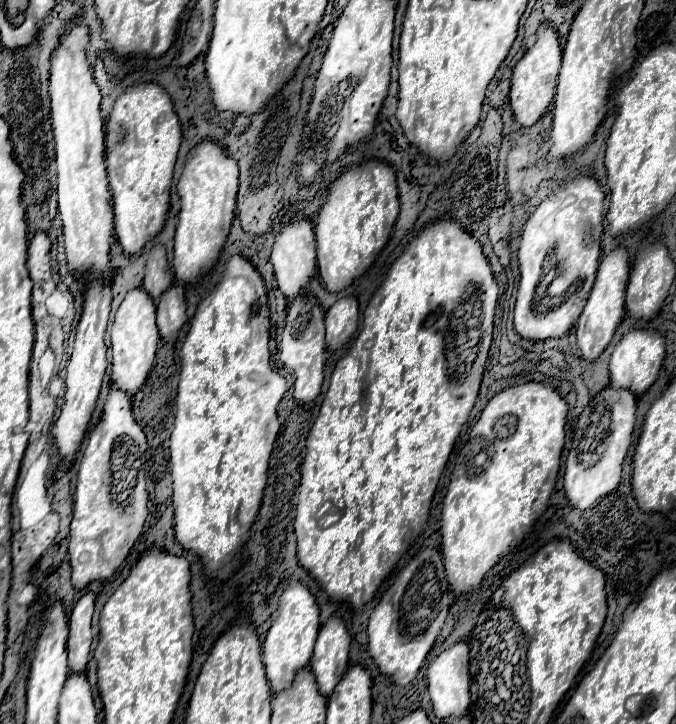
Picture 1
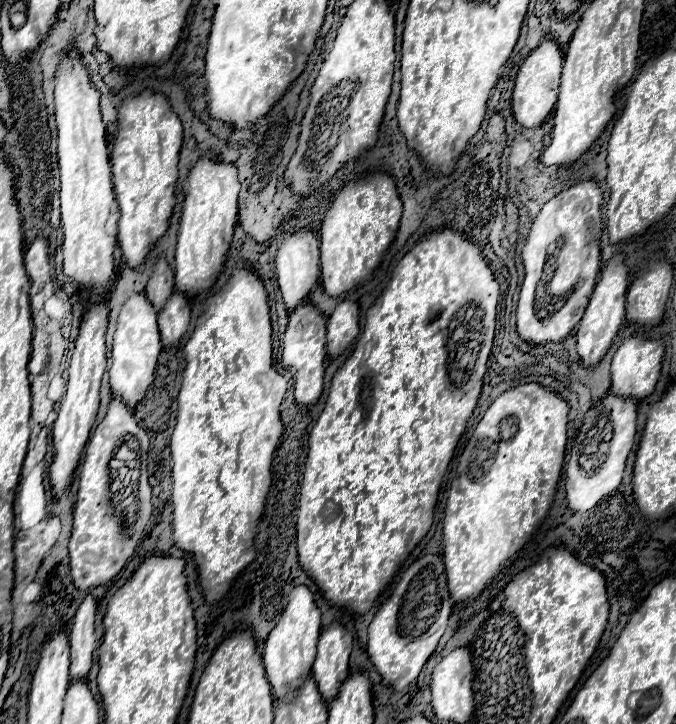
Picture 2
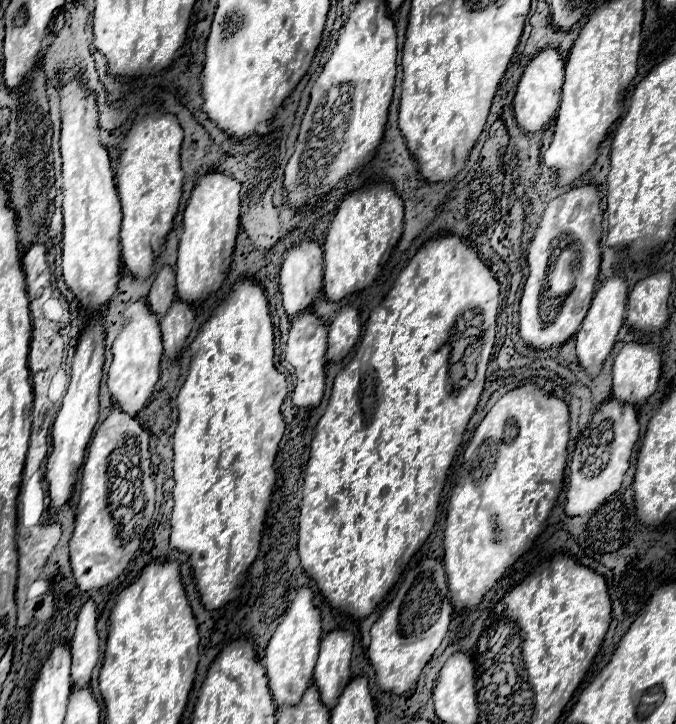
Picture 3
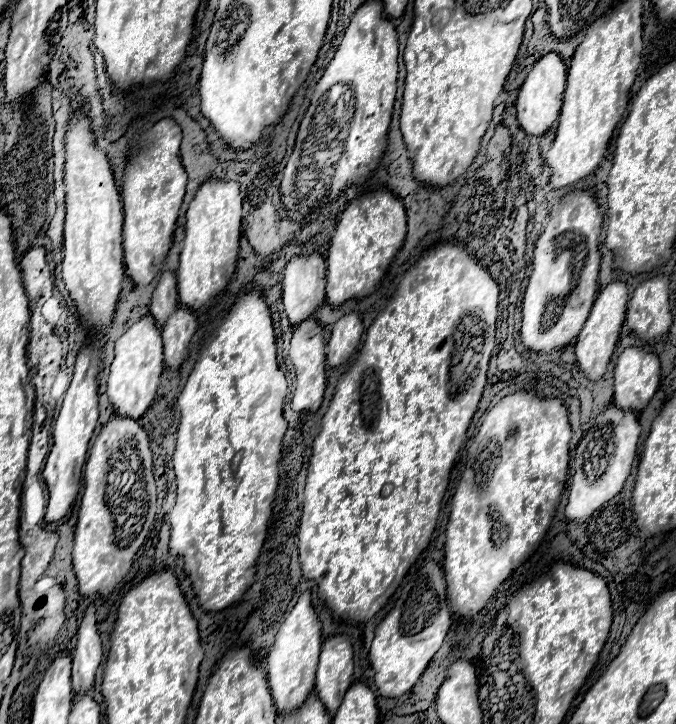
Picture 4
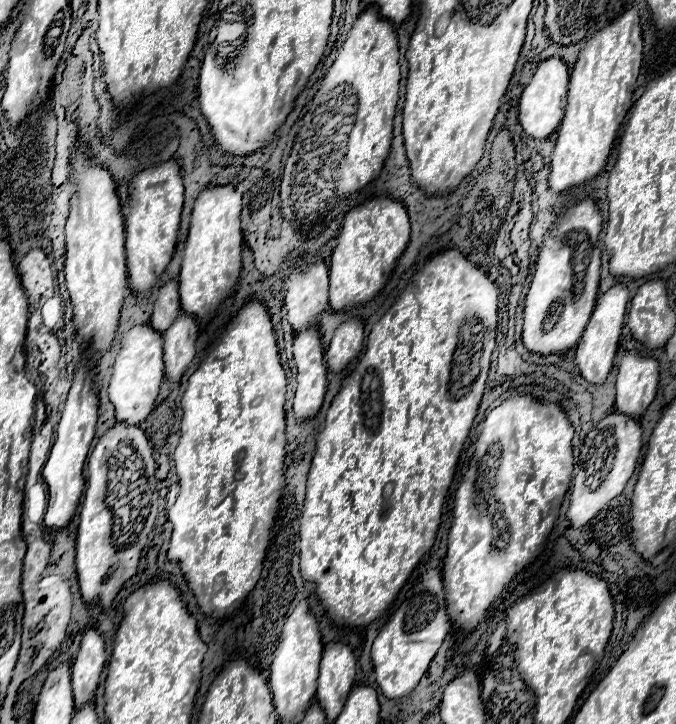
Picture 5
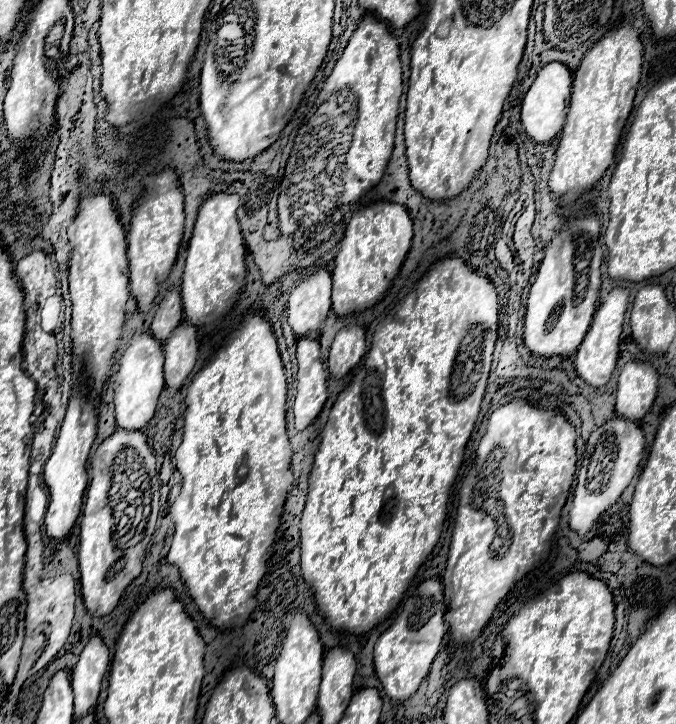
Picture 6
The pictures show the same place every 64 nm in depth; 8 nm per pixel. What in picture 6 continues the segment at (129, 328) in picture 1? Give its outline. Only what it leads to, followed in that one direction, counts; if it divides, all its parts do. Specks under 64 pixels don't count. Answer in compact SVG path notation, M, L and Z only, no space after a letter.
M134 332L128 348L118 360L118 372L114 376L114 404L116 404L116 424L124 430L140 430L154 416L158 406L158 396L164 388L164 350L162 342L150 332Z

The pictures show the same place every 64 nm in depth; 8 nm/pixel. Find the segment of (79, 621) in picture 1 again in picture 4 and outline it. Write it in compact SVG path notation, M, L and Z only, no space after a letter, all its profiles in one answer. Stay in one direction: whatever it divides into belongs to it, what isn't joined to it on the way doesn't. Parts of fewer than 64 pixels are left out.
M90 604L78 628L78 642L72 650L72 686L76 694L86 694L94 686L94 674L102 662L102 644L96 628L94 606Z

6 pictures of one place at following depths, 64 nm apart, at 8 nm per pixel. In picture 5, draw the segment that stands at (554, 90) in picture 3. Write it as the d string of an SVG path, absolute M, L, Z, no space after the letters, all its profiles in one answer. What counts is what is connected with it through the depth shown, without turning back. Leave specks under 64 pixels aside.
M552 56L546 58L544 62L538 64L532 80L528 82L528 86L524 88L520 102L518 102L518 122L524 128L524 132L536 140L546 140L558 126L558 122L562 120L562 110L566 106L566 90L568 90L568 66Z

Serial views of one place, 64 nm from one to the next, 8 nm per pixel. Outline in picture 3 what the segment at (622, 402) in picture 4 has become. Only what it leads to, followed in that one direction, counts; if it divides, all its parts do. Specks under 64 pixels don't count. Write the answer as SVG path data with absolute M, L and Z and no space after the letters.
M624 344L614 358L612 396L640 406L656 392L660 378L660 348L650 344Z

